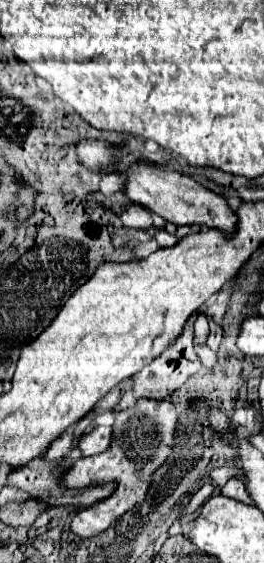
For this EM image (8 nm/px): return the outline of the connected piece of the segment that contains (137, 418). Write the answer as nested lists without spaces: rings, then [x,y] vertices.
[[[139,399],[133,409],[115,413],[111,447],[95,457],[77,459],[63,475],[67,487],[87,487],[109,481],[117,481],[119,485],[113,497],[97,501],[95,505],[77,511],[77,515],[71,521],[71,531],[75,535],[87,539],[103,533],[113,521],[117,521],[123,513],[127,513],[145,499],[153,471],[169,457],[171,449],[175,447],[175,427],[177,427],[177,413],[169,401]]]

